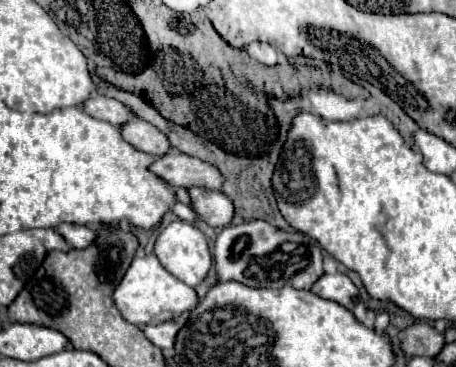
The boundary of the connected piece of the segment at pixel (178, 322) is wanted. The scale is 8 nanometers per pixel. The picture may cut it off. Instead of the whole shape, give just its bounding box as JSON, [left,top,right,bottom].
[142,311,190,350]

